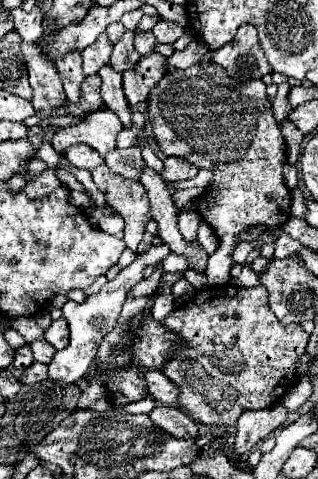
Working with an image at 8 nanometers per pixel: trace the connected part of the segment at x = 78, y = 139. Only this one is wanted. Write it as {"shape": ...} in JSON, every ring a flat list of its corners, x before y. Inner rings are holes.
{"shape":[[99,108,91,114,85,114,83,122,57,130,51,138,51,144,59,154,63,154,71,146,87,144,97,150,99,156,105,156,115,148,115,138,121,130,123,124,119,122,117,114,107,108]]}

